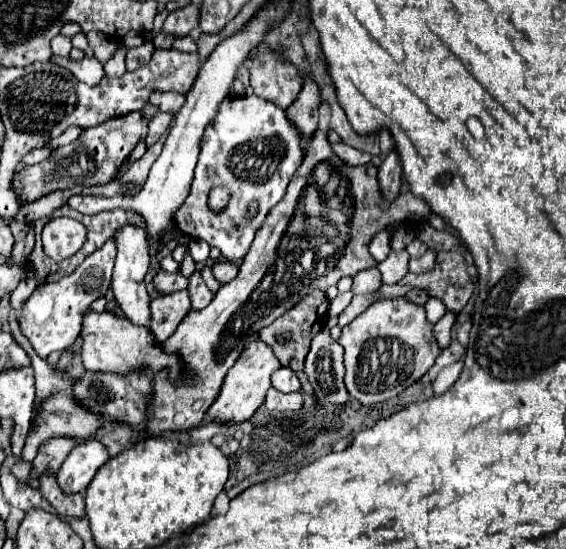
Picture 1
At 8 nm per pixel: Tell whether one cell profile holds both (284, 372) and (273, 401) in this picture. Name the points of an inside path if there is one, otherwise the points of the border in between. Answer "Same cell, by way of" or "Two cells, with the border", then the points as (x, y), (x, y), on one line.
Two cells, with the border (272, 386), (276, 390), (282, 391), (283, 393), (302, 392)

